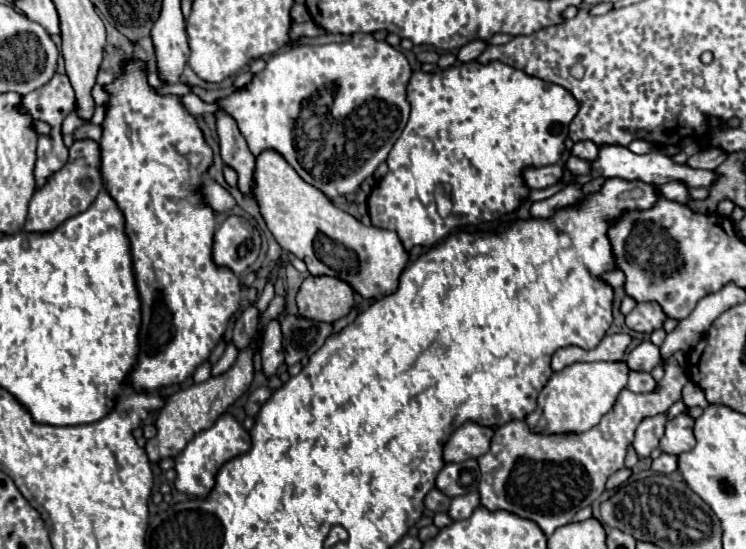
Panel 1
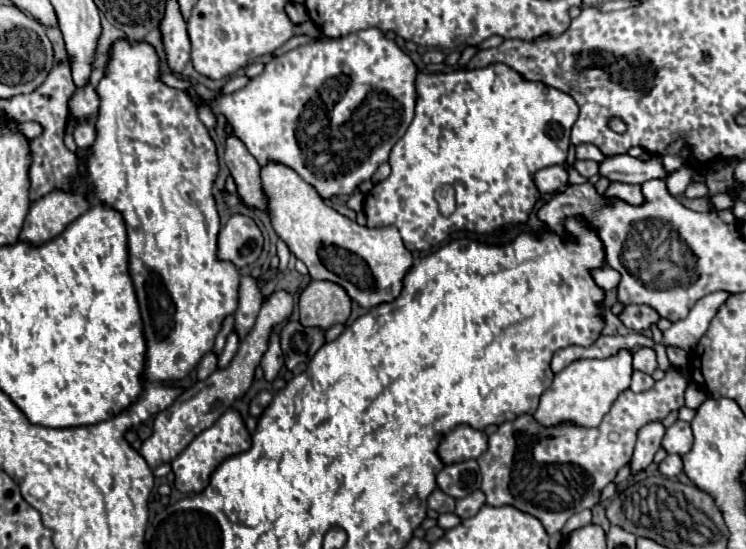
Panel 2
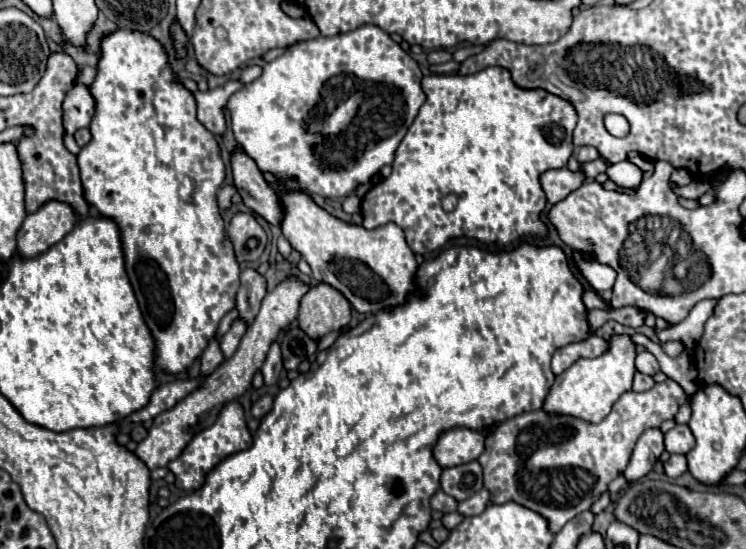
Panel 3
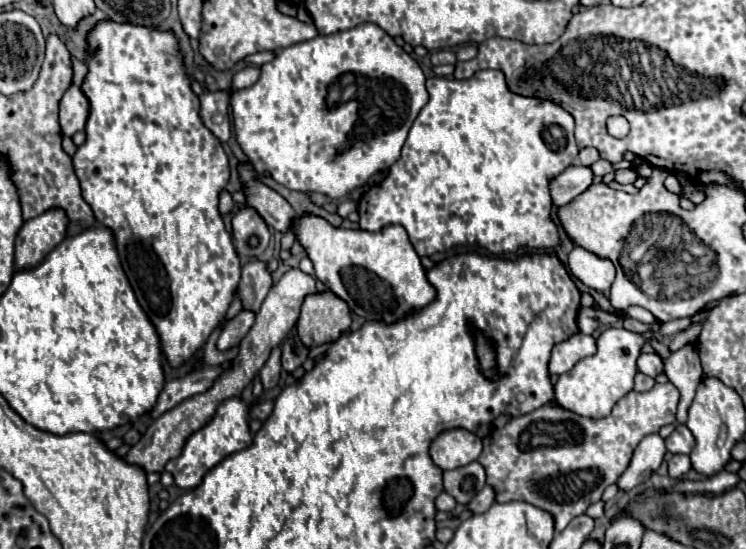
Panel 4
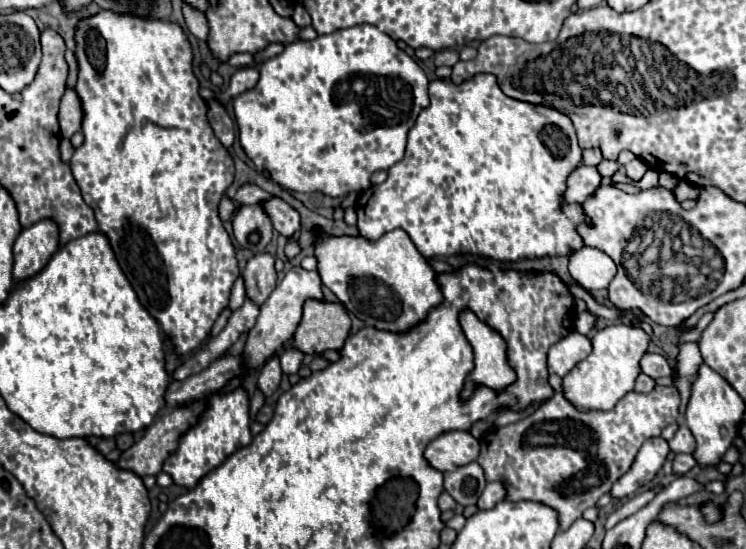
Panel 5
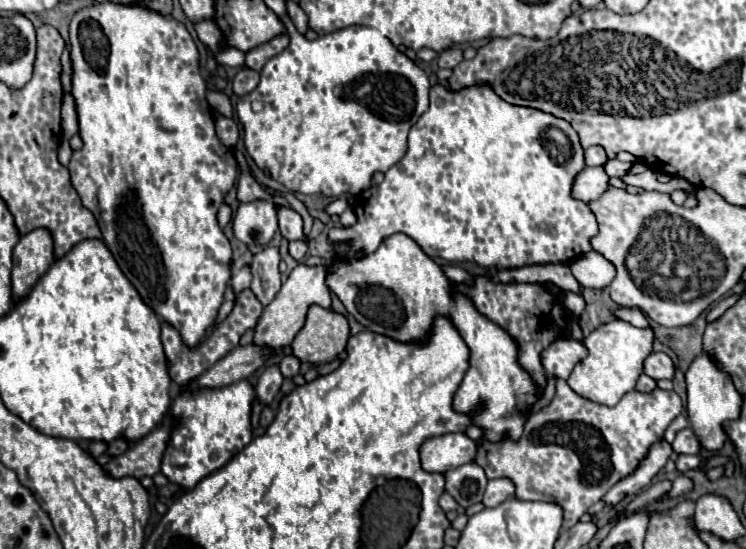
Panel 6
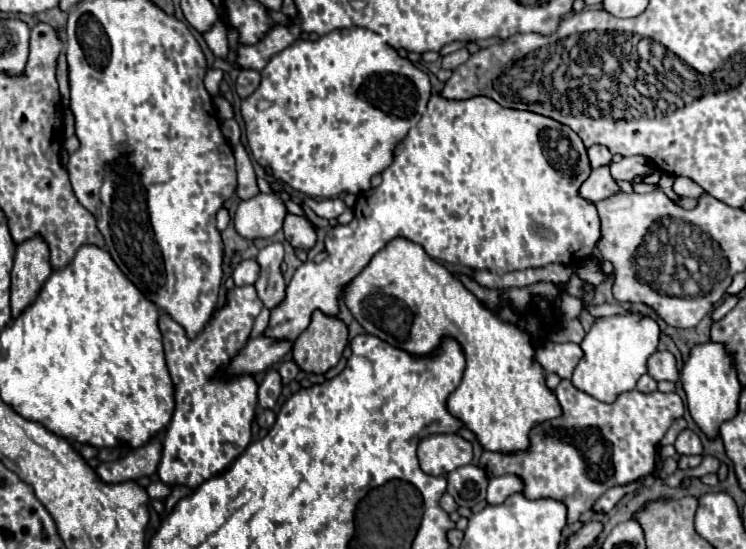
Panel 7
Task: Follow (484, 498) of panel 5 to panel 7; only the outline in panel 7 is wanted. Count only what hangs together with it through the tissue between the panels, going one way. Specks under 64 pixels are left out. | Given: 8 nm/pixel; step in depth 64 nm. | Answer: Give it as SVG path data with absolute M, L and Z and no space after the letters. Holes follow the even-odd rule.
M508 474L508 476L498 476L498 478L490 478L490 484L488 484L488 494L486 494L486 502L496 506L496 504L502 504L508 496L516 494L522 490L522 482L520 478Z

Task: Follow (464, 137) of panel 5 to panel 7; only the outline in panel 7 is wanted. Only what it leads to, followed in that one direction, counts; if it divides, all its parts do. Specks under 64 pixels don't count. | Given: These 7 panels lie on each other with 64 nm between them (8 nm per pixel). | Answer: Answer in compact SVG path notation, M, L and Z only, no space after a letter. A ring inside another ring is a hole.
M432 94L430 102L428 102L428 110L420 118L420 122L414 128L410 128L408 136L398 144L398 148L394 152L394 164L382 172L382 184L378 188L370 188L370 190L362 192L356 198L354 220L350 224L346 224L346 226L338 224L328 230L326 248L332 254L328 254L328 258L322 260L320 264L308 260L294 272L292 280L286 286L284 300L270 310L270 322L268 322L268 328L264 330L264 336L274 338L274 340L292 342L300 336L300 332L304 332L308 328L308 322L310 322L310 316L314 310L322 310L328 316L338 316L338 300L340 300L342 288L370 262L370 258L378 250L382 250L396 236L404 236L404 238L420 244L424 250L428 250L428 254L434 254L434 260L444 260L450 264L464 264L464 266L470 266L476 270L490 270L494 274L506 274L506 272L514 272L514 270L524 270L524 268L540 268L540 266L546 266L552 262L572 266L578 260L592 256L596 250L596 242L600 238L600 218L596 214L596 208L578 196L578 188L582 186L584 178L588 178L588 174L590 174L590 162L588 162L586 148L584 148L580 136L572 128L568 128L548 116L542 116L542 114L534 114L528 110L504 108L488 96L474 96L468 100L448 100L448 98L442 98L440 94Z

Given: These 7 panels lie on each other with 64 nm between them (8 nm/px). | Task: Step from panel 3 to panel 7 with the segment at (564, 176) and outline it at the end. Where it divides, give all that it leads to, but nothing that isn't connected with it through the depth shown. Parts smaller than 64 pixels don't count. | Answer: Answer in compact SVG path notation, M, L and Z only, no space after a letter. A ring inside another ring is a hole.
M600 166L596 170L590 172L590 176L584 180L584 184L580 186L580 196L588 202L598 202L604 200L612 194L616 194L620 188L616 186L614 178L610 176L608 166Z

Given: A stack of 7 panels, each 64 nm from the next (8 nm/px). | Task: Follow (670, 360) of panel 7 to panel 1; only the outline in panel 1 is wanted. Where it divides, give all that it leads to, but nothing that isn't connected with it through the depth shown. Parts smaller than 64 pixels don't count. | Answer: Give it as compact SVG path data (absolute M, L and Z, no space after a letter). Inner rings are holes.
M644 340L626 354L626 364L630 370L650 372L654 366L660 364L660 350L650 340Z

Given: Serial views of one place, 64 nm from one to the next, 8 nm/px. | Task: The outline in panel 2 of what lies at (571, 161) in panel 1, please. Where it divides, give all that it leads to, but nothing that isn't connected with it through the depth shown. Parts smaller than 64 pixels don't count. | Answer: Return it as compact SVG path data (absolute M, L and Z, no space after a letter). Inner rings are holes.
M576 160L574 162L574 168L584 178L592 178L596 174L596 166L598 166L598 162L592 162L592 160Z

